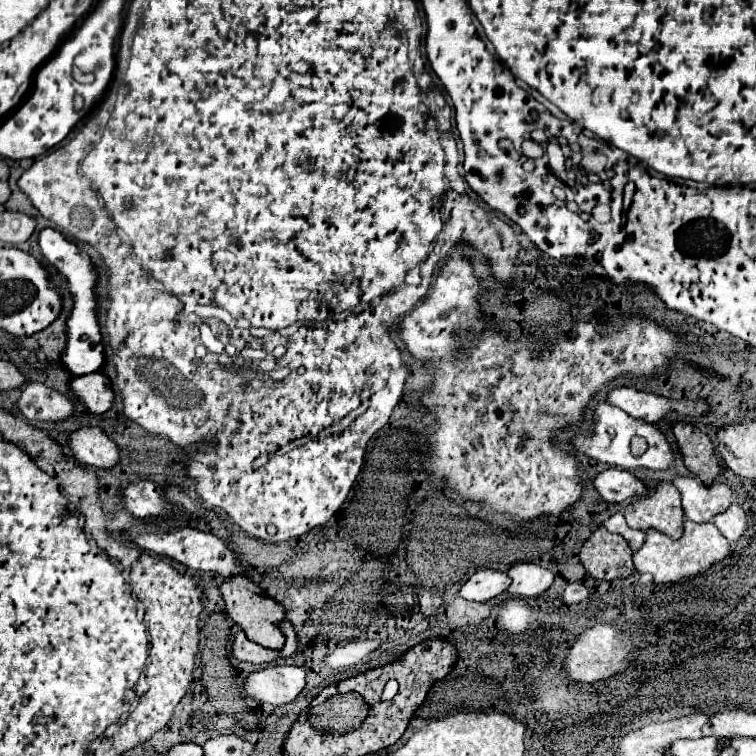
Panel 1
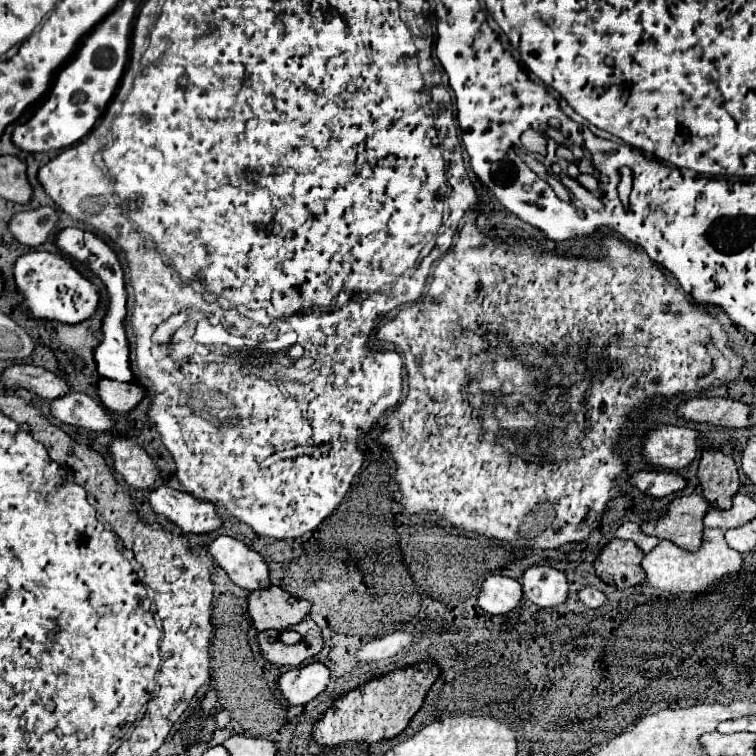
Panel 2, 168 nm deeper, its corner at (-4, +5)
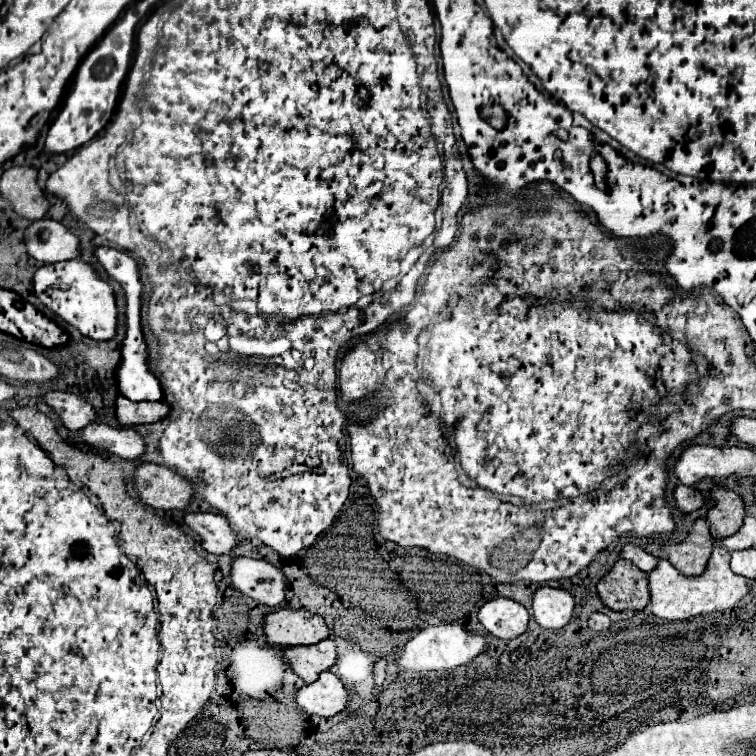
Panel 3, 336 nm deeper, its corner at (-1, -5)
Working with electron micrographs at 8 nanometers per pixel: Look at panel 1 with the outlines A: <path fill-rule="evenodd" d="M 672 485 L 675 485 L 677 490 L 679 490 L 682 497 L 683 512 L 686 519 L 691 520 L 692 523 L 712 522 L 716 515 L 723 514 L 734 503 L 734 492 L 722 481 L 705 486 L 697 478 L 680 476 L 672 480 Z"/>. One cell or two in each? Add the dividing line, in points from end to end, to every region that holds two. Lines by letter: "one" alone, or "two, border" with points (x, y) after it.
A: one

